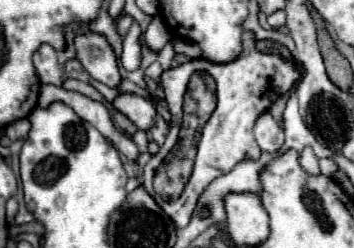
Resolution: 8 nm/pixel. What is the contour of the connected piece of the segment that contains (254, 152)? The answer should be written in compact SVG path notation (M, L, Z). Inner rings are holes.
M244 33L244 51L242 55L238 55L234 61L230 63L222 63L222 65L216 65L216 63L210 63L206 59L196 59L196 61L190 61L190 63L184 63L184 65L178 65L170 71L164 71L162 73L162 87L164 87L164 99L168 103L168 109L170 109L170 133L166 137L166 143L160 147L160 151L148 161L148 165L144 167L144 173L142 173L142 185L144 189L154 197L154 201L164 209L164 213L172 219L172 223L176 225L176 229L182 229L188 225L190 217L194 215L196 211L196 205L198 205L198 199L200 195L204 193L204 189L210 185L212 179L228 173L236 163L240 163L244 157L250 157L250 159L258 159L260 157L260 147L254 139L254 133L252 133L252 127L254 127L254 121L264 113L268 111L270 103L284 95L286 91L290 91L290 87L296 85L300 73L298 73L298 67L296 63L292 63L290 59L284 59L284 57L276 57L276 55L264 55L264 53L258 53L254 49L254 35L252 33ZM196 69L204 69L206 73L210 73L214 79L216 79L216 85L218 85L218 105L214 109L214 113L210 115L210 119L206 121L204 129L202 129L202 137L200 137L200 143L198 143L198 153L196 153L196 161L194 161L194 171L192 171L192 177L190 181L186 183L184 187L184 193L176 199L176 201L164 201L160 195L154 193L152 189L152 177L154 177L154 171L156 167L162 163L162 159L166 157L168 153L168 147L174 147L176 139L178 139L178 131L180 131L180 123L182 123L182 99L184 99L184 93L186 93L186 85L188 85L188 79L190 75L196 71Z

